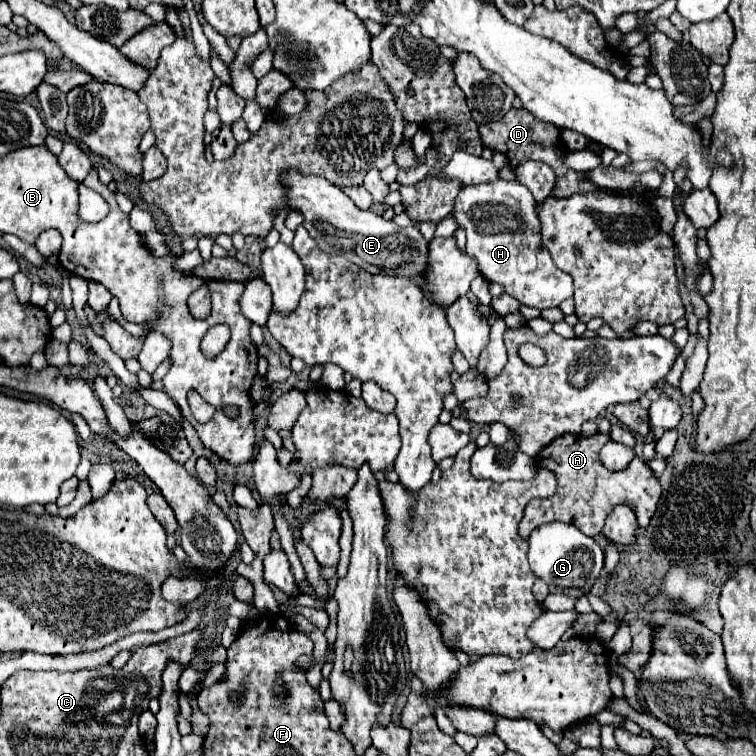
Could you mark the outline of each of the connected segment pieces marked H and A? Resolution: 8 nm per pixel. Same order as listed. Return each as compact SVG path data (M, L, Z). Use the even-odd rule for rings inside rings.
M496 180L492 184L464 186L454 204L454 216L468 232L468 250L478 260L482 276L498 282L520 304L546 310L572 298L572 276L558 270L542 246L538 204L520 182Z
M566 434L566 436L560 436L558 440L554 440L552 444L548 444L538 454L536 464L550 468L558 476L558 492L552 498L534 498L528 502L522 524L520 524L520 532L524 538L528 538L530 532L534 528L538 528L540 524L554 522L554 520L574 524L586 536L598 536L604 528L606 516L618 504L630 506L638 516L638 524L642 528L648 526L650 518L656 512L658 500L660 500L658 478L640 458L634 458L628 464L628 468L624 468L620 472L606 470L600 462L599 451L609 440L610 437L604 436L604 434L594 434L590 438Z

